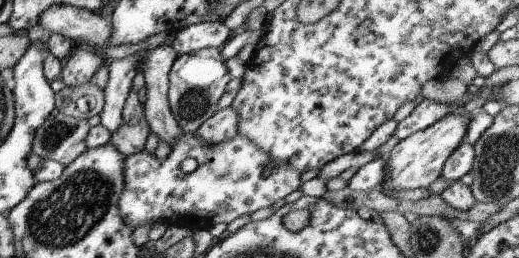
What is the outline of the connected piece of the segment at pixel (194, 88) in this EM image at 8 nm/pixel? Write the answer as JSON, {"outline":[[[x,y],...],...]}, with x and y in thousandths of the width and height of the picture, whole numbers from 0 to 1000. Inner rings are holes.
{"outline":[[[395,186],[370,209],[343,217],[329,256],[324,291],[322,391],[331,457],[347,492],[351,516],[374,516],[378,500],[418,430],[418,399],[443,314],[443,291],[434,260],[434,209],[422,209],[416,186]]]}

